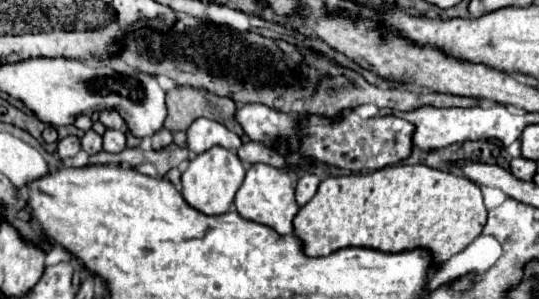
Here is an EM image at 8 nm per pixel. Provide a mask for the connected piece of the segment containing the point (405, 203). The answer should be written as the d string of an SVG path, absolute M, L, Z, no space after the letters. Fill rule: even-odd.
M397 165L385 167L371 175L327 177L321 181L315 197L301 207L293 221L295 235L303 243L303 253L309 257L331 255L345 247L367 247L383 253L403 253L413 249L427 249L431 255L431 267L437 269L453 255L473 243L487 223L487 209L477 183L467 177L457 177L427 165Z

